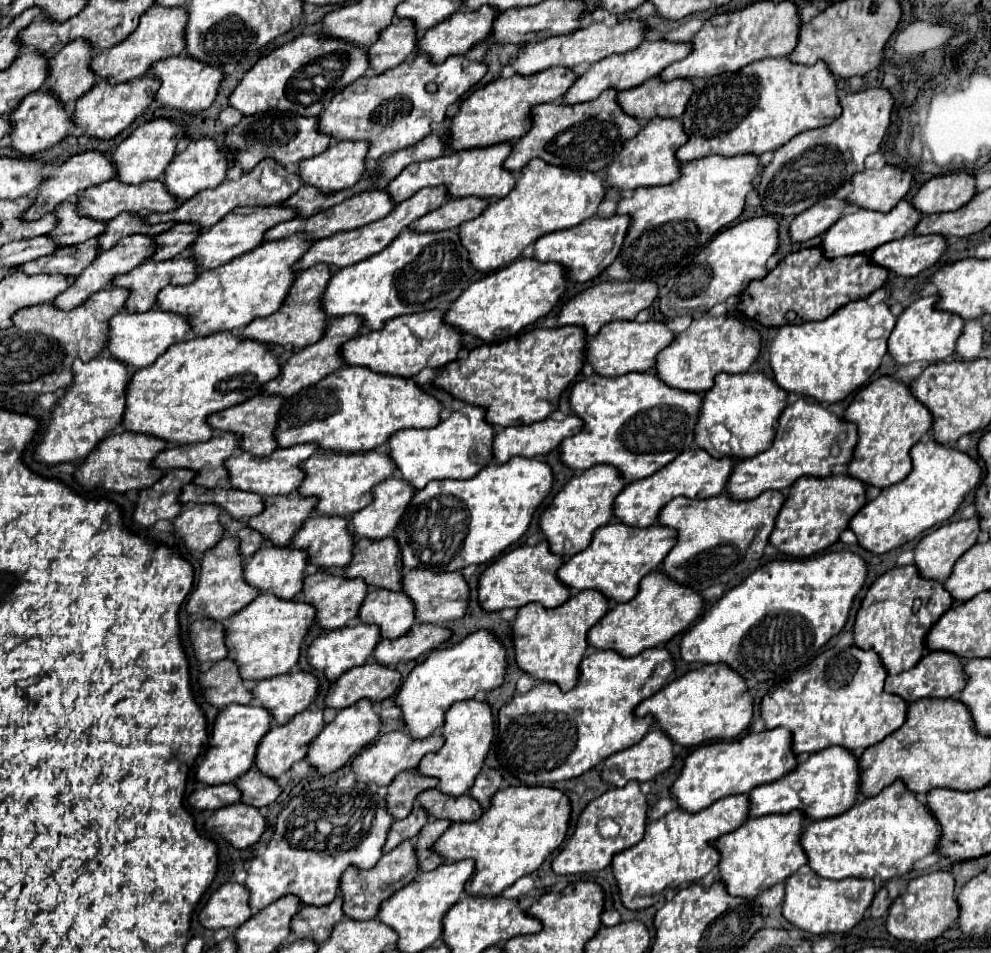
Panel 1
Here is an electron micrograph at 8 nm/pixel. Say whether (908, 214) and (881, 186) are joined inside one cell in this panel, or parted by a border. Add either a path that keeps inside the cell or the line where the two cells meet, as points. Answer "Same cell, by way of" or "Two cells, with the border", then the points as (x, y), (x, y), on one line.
Two cells, with the border (859, 207), (887, 213), (893, 210), (903, 199)

